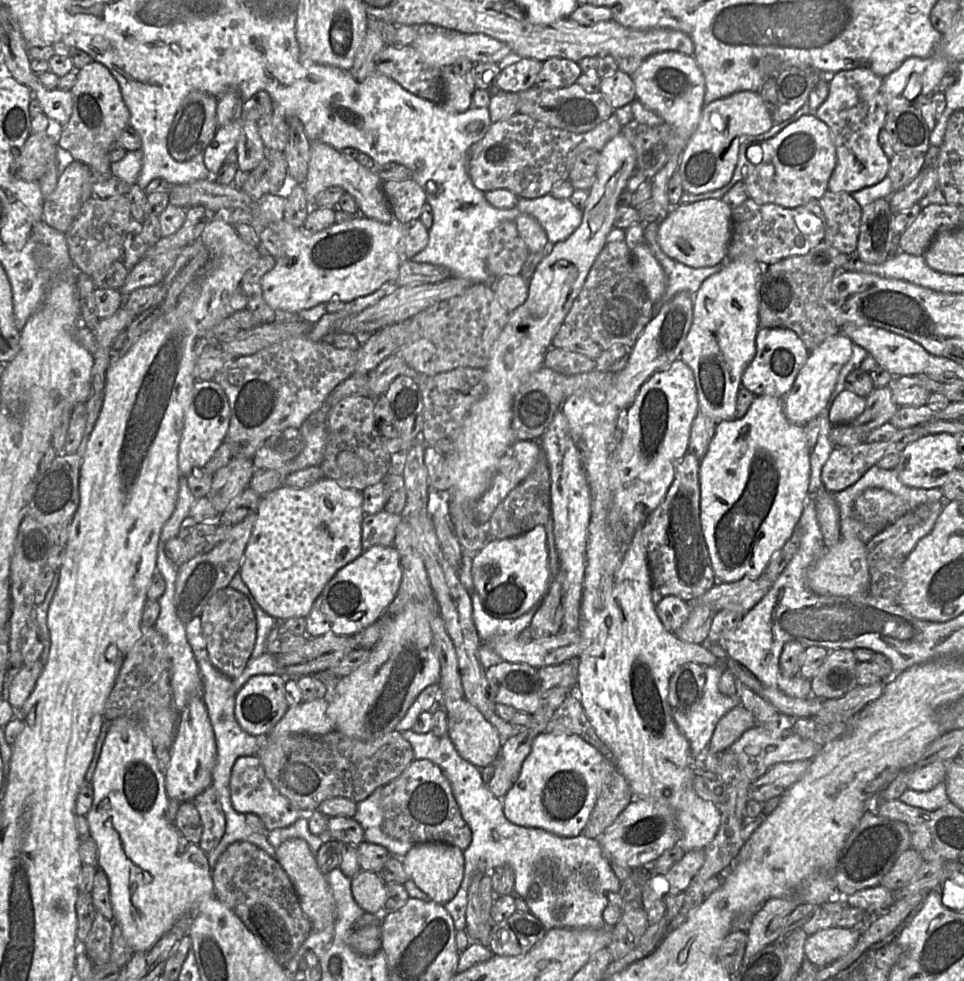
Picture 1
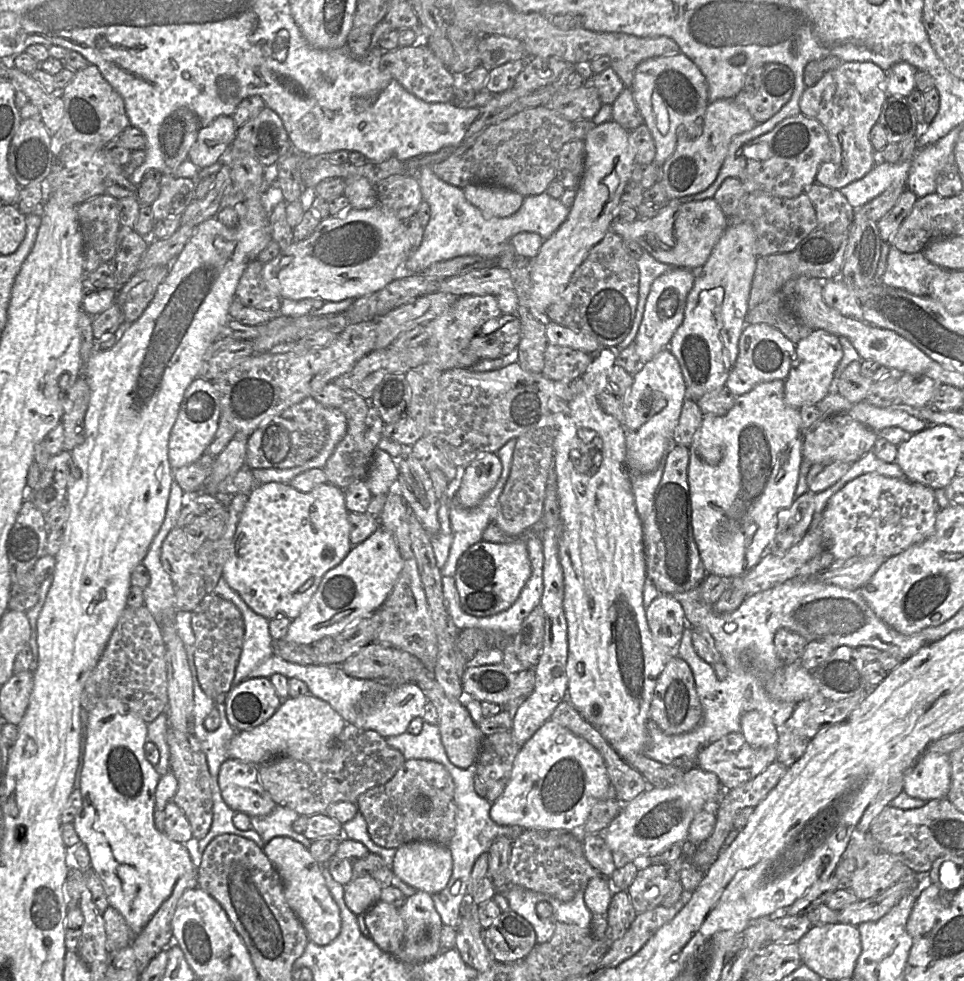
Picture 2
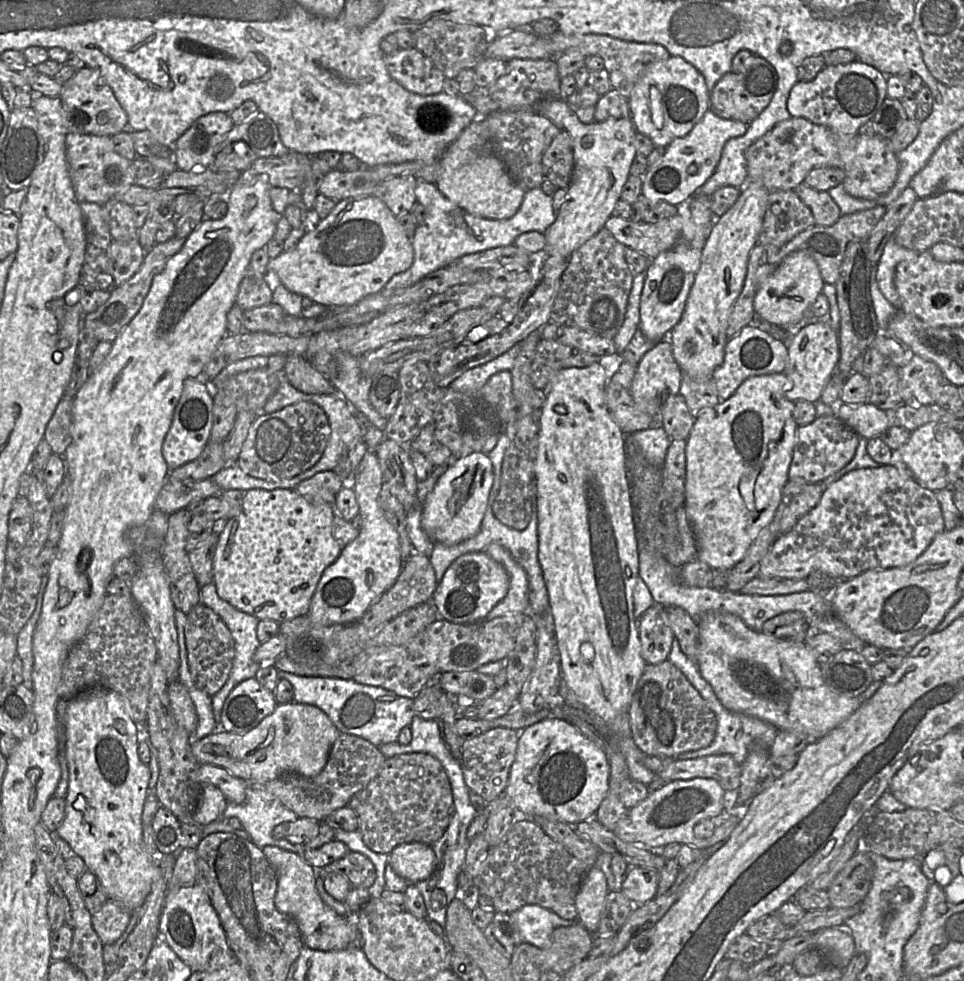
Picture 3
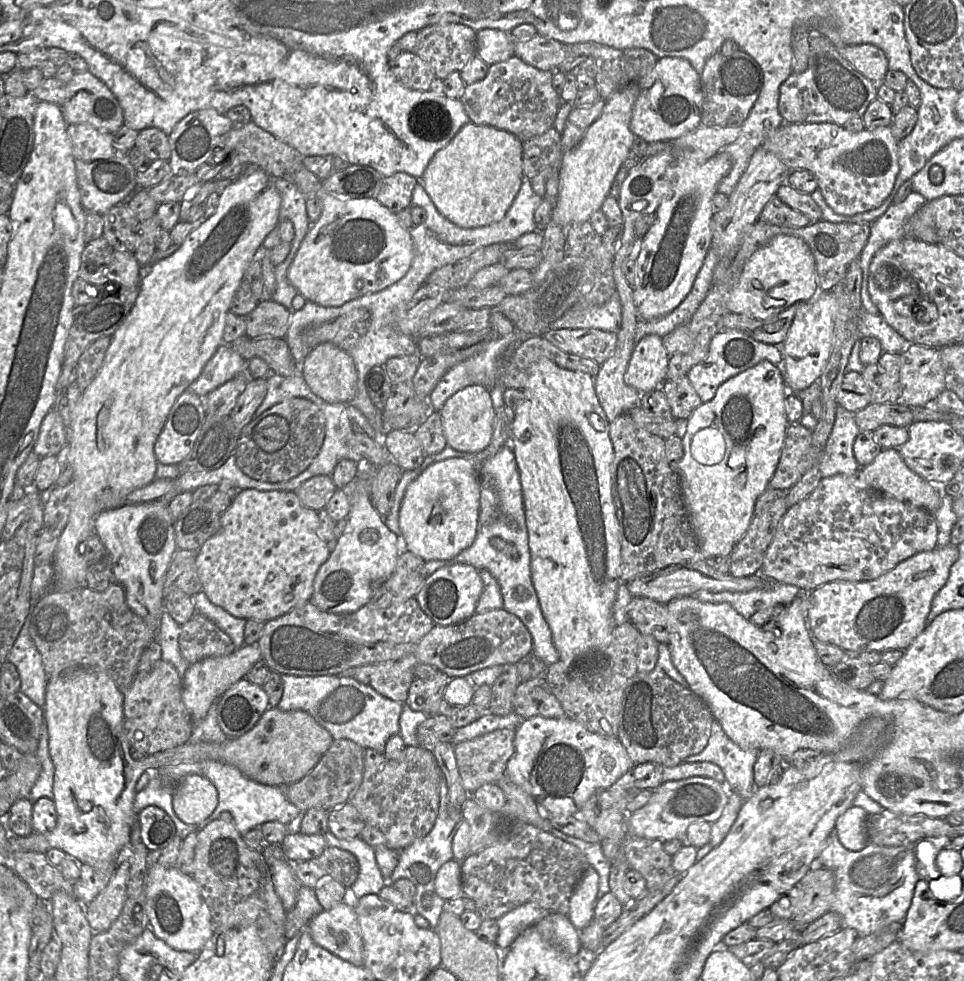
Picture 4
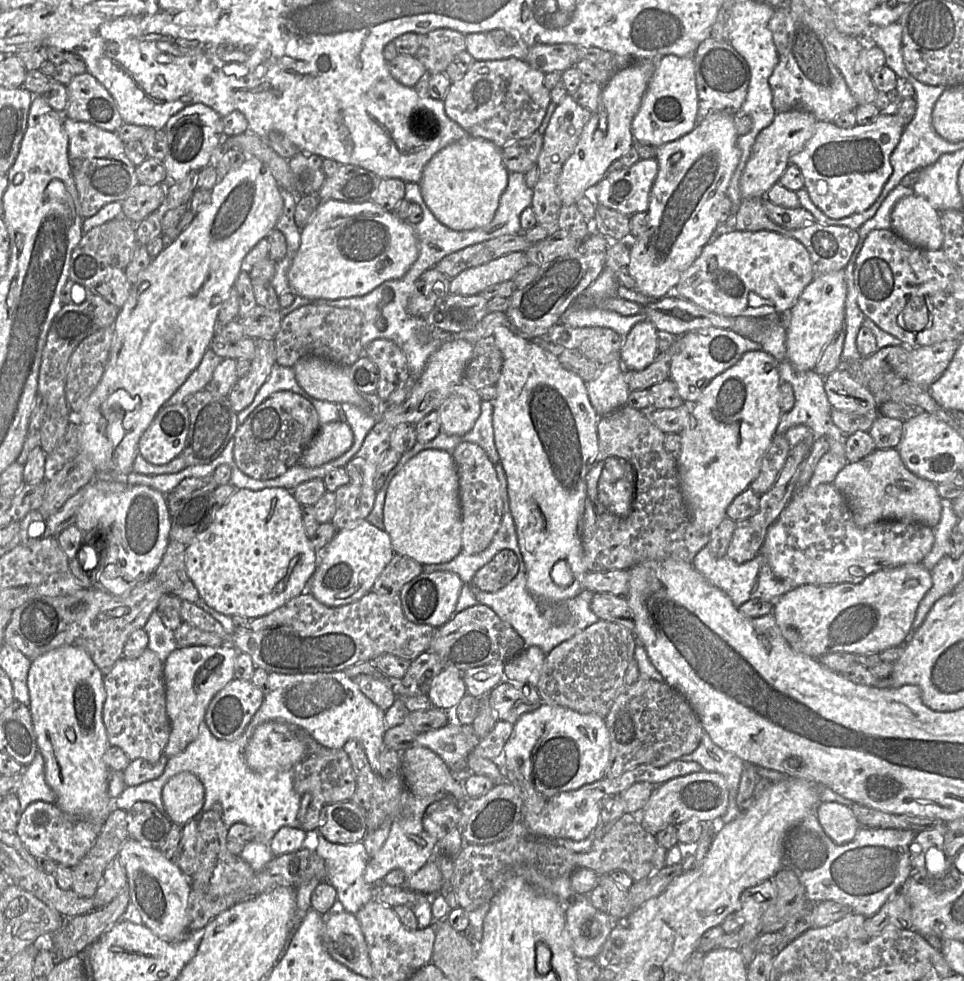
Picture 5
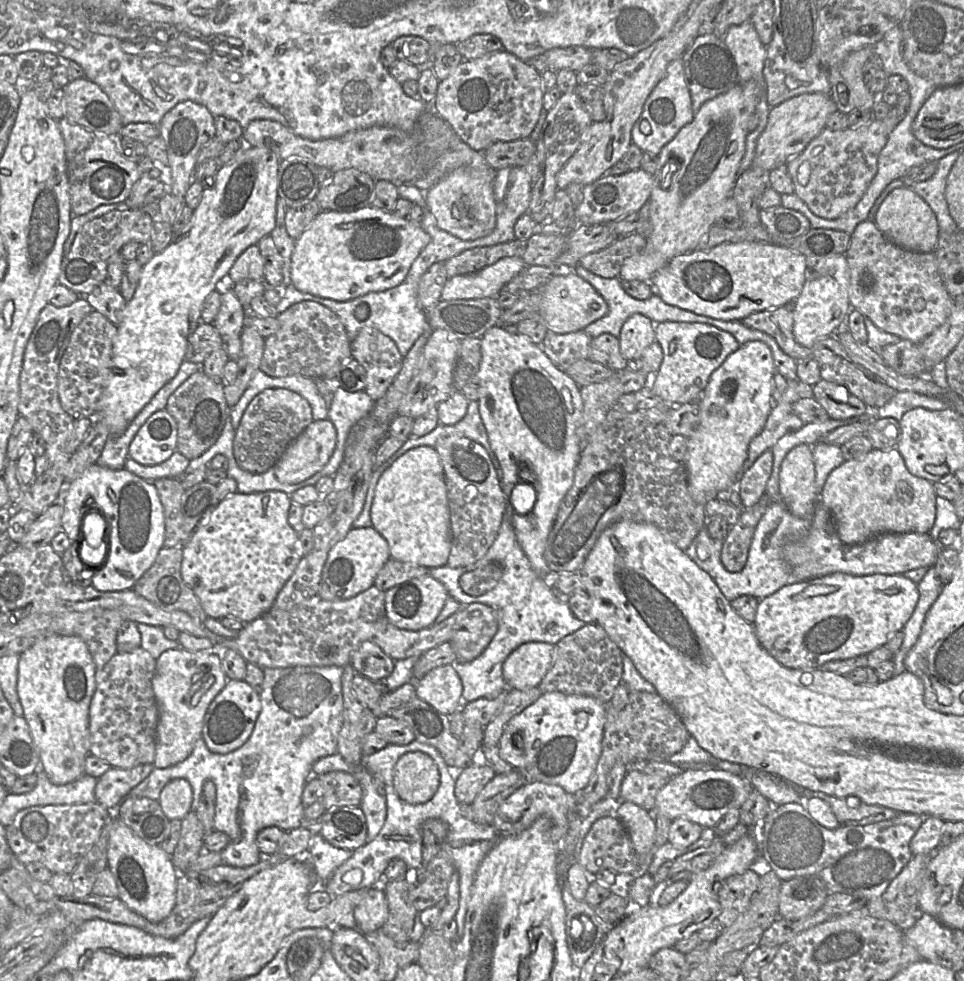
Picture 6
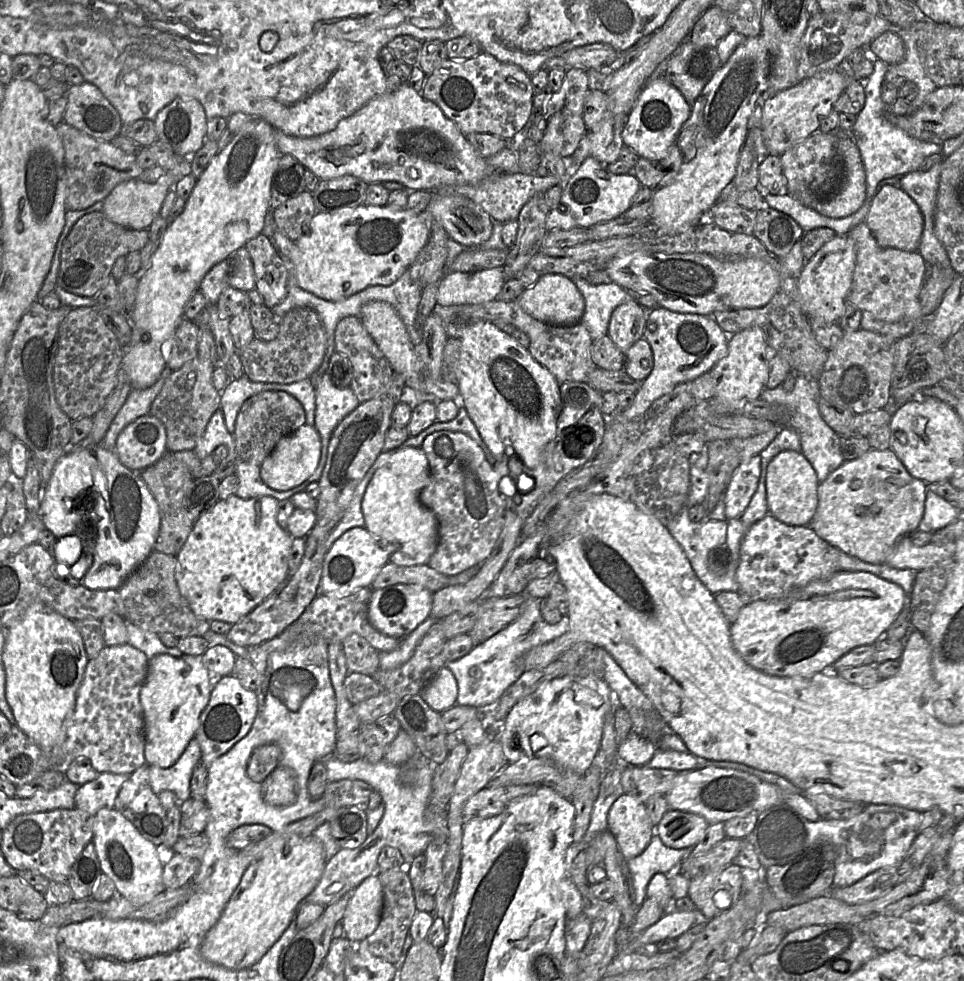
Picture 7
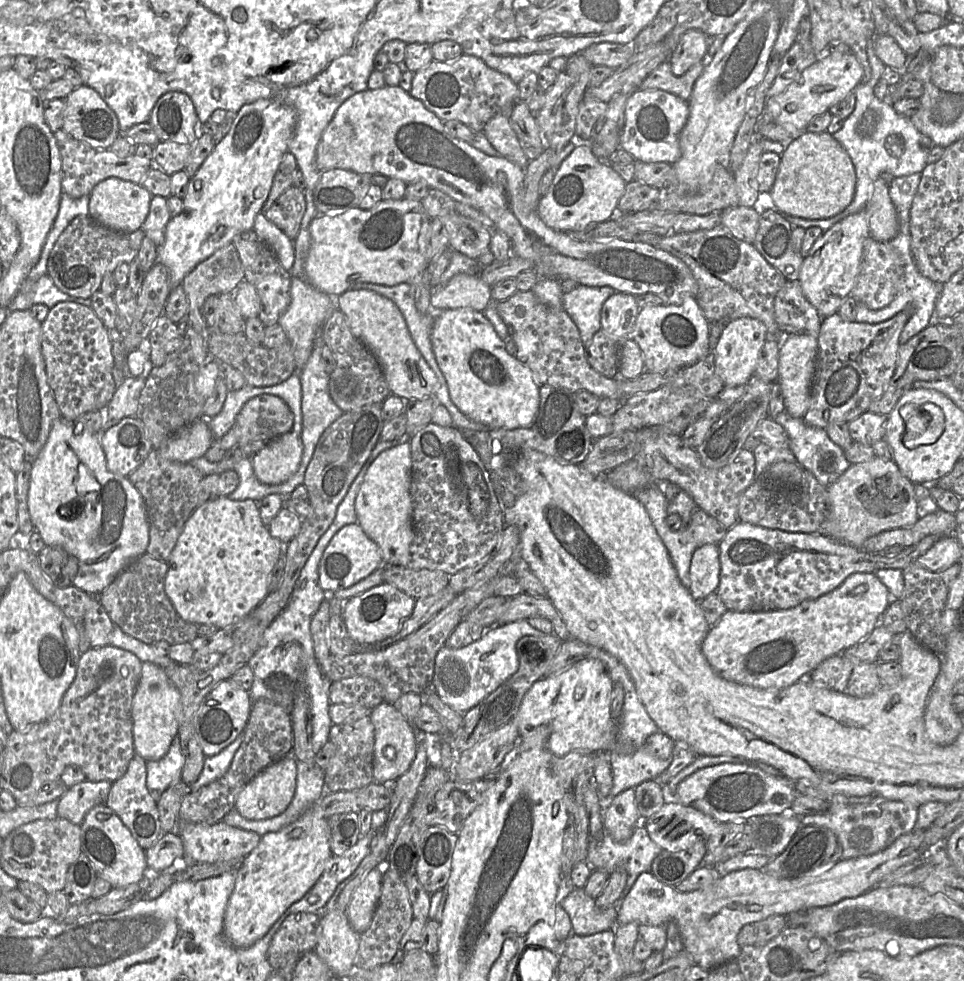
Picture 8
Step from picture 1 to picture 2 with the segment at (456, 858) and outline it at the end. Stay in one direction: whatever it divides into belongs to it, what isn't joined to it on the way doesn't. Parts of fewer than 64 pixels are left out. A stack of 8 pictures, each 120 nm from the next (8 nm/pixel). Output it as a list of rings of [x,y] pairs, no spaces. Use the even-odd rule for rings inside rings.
[[[412,841],[396,848],[391,869],[394,875],[417,891],[433,895],[447,887],[453,860],[447,845]]]

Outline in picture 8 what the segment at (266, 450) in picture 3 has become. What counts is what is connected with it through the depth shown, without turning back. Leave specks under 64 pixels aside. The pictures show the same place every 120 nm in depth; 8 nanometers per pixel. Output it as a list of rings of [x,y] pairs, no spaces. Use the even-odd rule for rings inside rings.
[[[272,394],[248,400],[238,413],[238,445],[252,457],[276,438],[292,431],[294,415],[287,403]]]

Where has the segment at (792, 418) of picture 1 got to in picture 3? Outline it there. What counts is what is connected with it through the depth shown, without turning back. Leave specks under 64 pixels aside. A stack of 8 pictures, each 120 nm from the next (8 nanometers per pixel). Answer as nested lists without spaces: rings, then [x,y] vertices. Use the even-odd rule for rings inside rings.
[[[828,319],[809,323],[795,332],[786,345],[788,347],[785,369],[785,374],[788,377],[786,397],[794,403],[799,400],[811,403],[819,402],[823,389],[835,374],[840,357],[836,328]]]

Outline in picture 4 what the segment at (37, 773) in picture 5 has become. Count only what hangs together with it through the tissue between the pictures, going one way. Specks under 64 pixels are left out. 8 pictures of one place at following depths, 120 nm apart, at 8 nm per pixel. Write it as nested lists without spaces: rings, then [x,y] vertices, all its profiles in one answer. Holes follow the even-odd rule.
[[[43,713],[43,725],[40,733],[39,746],[36,751],[37,758],[39,759],[41,764],[41,772],[28,796],[28,799],[33,803],[35,803],[40,798],[54,799],[54,793],[53,793],[54,765],[49,755],[48,741],[49,741],[49,735],[46,724],[44,722],[44,713]]]

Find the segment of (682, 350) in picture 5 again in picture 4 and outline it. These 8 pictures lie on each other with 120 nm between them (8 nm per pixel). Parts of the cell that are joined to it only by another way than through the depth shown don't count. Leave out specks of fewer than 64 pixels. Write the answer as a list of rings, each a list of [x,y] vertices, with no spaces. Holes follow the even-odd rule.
[[[735,329],[721,330],[711,339],[707,356],[700,363],[693,366],[686,376],[702,402],[708,402],[713,399],[722,383],[754,367],[763,360],[781,366],[783,352],[777,345],[757,341]]]

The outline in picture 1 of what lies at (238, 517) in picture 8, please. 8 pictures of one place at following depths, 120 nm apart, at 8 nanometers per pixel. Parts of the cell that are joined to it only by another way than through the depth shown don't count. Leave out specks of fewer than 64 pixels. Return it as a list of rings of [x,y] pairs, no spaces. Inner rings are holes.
[[[322,477],[317,482],[306,488],[292,488],[282,485],[277,489],[262,496],[257,510],[255,512],[256,520],[254,522],[251,536],[244,551],[243,560],[239,573],[243,582],[248,587],[259,606],[271,617],[277,621],[284,621],[290,618],[306,618],[313,603],[319,596],[324,586],[335,576],[335,574],[347,564],[359,557],[364,548],[362,546],[362,521],[366,515],[362,508],[363,495],[361,491],[343,488],[336,481]]]

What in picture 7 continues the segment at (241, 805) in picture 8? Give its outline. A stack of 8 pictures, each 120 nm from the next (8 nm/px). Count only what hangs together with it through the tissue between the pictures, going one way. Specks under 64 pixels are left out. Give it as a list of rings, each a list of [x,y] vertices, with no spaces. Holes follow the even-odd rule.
[[[277,766],[262,782],[265,802],[273,806],[290,806],[297,798],[297,785],[293,772]]]

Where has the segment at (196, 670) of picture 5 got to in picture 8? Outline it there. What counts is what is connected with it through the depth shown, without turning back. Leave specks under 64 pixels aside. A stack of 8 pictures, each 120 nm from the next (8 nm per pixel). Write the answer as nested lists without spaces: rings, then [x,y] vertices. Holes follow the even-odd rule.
[[[153,662],[142,663],[142,675],[132,700],[131,719],[135,753],[146,761],[163,758],[178,735],[180,693],[165,671]]]

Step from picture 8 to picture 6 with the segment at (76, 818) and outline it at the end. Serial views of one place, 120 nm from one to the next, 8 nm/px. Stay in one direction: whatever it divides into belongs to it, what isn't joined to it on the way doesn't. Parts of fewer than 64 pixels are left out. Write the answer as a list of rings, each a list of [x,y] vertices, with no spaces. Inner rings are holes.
[[[140,764],[132,768],[110,768],[98,778],[95,787],[96,802],[109,810],[116,809],[122,799],[125,798],[134,787],[147,778],[154,768],[153,764]]]

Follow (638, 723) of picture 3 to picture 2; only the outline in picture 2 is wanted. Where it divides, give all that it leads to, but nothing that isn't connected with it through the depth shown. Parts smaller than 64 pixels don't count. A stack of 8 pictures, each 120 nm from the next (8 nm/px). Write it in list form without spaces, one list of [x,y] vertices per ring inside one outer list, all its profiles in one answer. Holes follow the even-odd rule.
[[[673,656],[660,674],[651,700],[649,716],[649,722],[667,735],[692,732],[702,724],[702,705],[693,673],[690,666],[680,657]]]

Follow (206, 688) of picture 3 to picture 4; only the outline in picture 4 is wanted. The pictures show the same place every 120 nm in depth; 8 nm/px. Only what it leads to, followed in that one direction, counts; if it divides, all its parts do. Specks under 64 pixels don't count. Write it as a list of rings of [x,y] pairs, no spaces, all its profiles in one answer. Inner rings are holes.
[[[200,613],[181,626],[180,652],[188,665],[210,657],[226,656],[235,651],[231,638],[217,624]]]

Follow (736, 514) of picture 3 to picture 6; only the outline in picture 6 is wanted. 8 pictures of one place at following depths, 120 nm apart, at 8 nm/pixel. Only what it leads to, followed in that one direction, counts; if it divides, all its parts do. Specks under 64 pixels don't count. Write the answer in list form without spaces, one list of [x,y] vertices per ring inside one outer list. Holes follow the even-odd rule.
[[[750,341],[731,353],[711,374],[700,399],[696,401],[701,410],[700,424],[687,440],[687,452],[682,462],[687,472],[690,494],[698,503],[705,505],[709,500],[721,497],[737,486],[748,456],[749,443],[763,430],[774,406],[772,380],[775,371],[769,346],[761,341]]]

